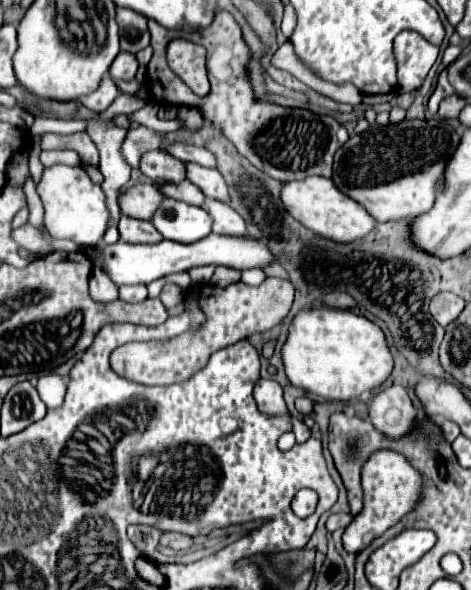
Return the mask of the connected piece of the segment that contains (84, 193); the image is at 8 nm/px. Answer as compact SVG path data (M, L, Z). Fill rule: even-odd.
M65 164L45 168L37 192L45 206L45 228L53 238L67 238L79 246L91 248L101 244L111 216L105 202L105 192L99 184L93 184L89 180L83 168L73 168Z

